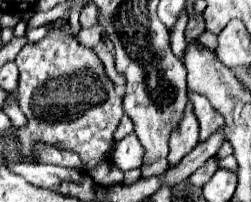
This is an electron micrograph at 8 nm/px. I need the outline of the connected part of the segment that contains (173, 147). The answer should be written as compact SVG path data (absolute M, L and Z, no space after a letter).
M188 104L184 110L184 118L178 124L178 128L170 136L170 154L168 164L178 164L194 146L198 144L198 120L192 112L192 106Z

